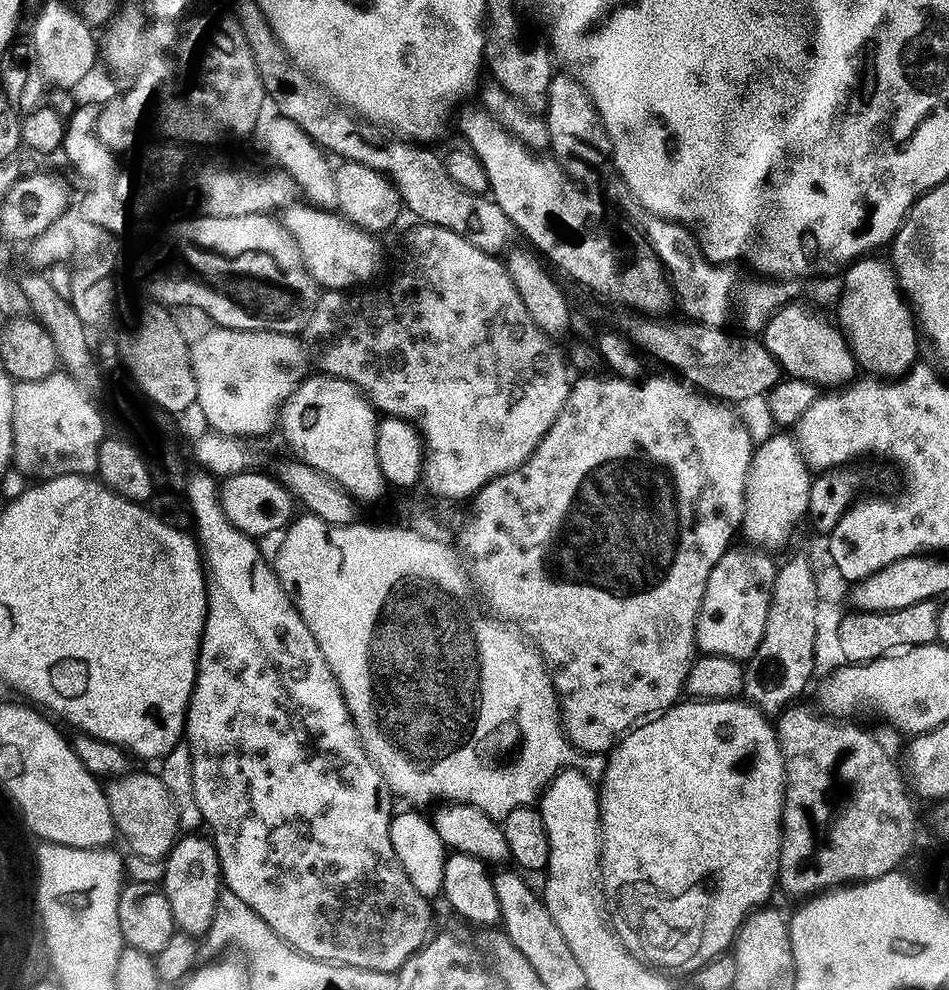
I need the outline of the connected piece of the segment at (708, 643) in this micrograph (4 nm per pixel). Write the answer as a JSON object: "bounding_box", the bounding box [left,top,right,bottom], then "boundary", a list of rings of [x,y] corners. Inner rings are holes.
{"bounding_box":[696,547,777,662],"boundary":[[[729,547],[722,558],[710,570],[710,578],[706,578],[706,586],[702,594],[700,609],[696,615],[696,646],[705,656],[725,656],[746,662],[758,650],[758,642],[762,642],[762,630],[766,628],[766,614],[772,597],[772,583],[776,577],[777,565],[772,564],[771,555],[751,547]]]}

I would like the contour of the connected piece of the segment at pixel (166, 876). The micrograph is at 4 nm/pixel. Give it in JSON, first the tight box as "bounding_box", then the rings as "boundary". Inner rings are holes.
{"bounding_box":[162,835,222,938],"boundary":[[[207,835],[184,836],[177,839],[162,861],[162,893],[170,904],[175,931],[193,938],[208,935],[216,917],[216,904],[222,891],[222,877],[216,847]]]}

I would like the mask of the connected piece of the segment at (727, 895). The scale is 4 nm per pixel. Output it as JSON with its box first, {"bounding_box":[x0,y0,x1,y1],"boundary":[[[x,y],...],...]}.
{"bounding_box":[598,698,784,974],"boundary":[[[688,698],[673,704],[663,714],[637,724],[635,728],[620,737],[608,758],[608,765],[604,768],[604,777],[601,778],[600,784],[598,780],[600,797],[598,884],[606,901],[610,927],[616,939],[624,945],[624,949],[634,959],[646,962],[647,967],[663,970],[668,974],[673,974],[672,972],[693,974],[711,960],[715,960],[717,956],[725,955],[733,947],[736,935],[744,926],[745,918],[757,908],[767,905],[771,901],[768,899],[772,896],[772,887],[774,889],[777,887],[780,871],[780,815],[784,805],[784,759],[780,753],[780,744],[776,741],[776,729],[765,713],[743,699]]]}

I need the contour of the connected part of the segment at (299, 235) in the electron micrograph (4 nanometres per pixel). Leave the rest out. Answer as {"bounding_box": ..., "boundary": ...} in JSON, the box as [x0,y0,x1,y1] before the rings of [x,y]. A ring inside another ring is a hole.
{"bounding_box":[283,202,380,290],"boundary":[[[297,202],[283,209],[284,229],[296,239],[304,265],[316,283],[328,290],[348,290],[363,285],[380,264],[380,244],[375,235],[345,220],[343,215]]]}

